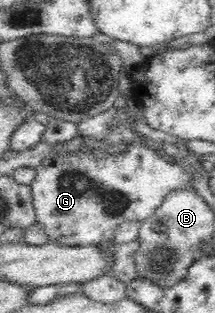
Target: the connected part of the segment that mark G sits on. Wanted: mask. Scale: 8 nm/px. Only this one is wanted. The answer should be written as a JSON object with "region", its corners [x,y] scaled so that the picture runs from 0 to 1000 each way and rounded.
{"region":[[[605,463],[581,486],[479,508],[447,508],[409,479],[335,498],[312,489],[307,498],[200,511],[167,546],[167,572],[140,591],[167,696],[233,770],[293,786],[470,780],[530,767],[535,732],[558,712],[688,700],[800,607],[893,594],[902,575],[879,546],[837,527],[791,524],[670,463]]]}

